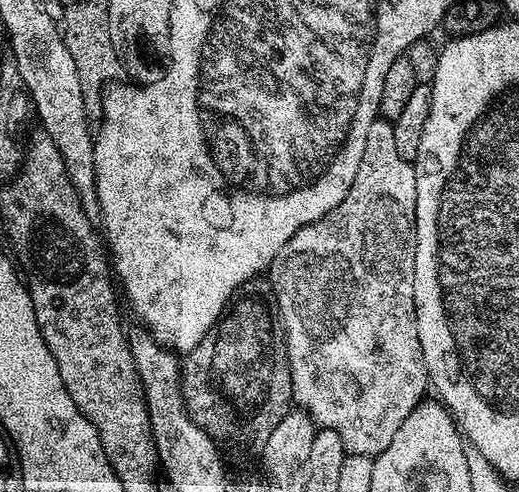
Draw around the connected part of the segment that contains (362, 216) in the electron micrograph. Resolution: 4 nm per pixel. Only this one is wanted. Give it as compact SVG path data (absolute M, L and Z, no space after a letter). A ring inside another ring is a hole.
M384 118L375 119L367 130L367 142L363 145L363 162L359 162L359 174L355 174L355 182L351 182L351 190L347 190L347 198L343 198L343 202L339 202L339 206L335 206L335 210L331 210L323 218L300 228L281 247L279 254L275 254L275 258L269 263L267 269L269 284L273 287L274 298L277 299L278 313L276 312L276 315L279 317L279 324L285 337L285 349L291 370L293 404L300 411L306 412L312 418L314 425L335 430L339 438L343 438L343 446L350 456L375 457L383 450L387 450L391 438L395 438L395 430L399 430L399 426L403 426L411 410L415 410L415 406L426 399L425 388L430 387L429 371L425 369L423 346L419 346L419 330L415 318L416 201L413 165L400 156L392 123Z

